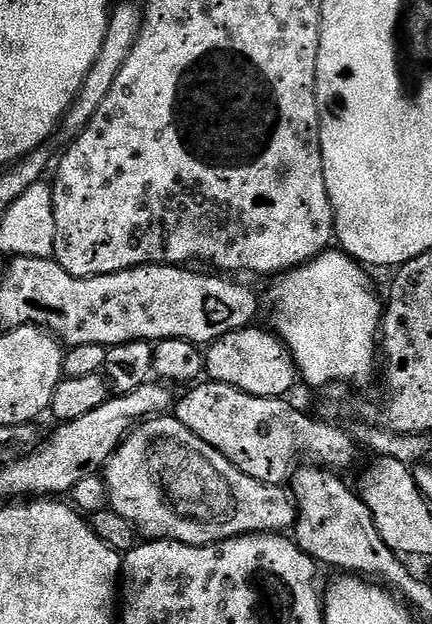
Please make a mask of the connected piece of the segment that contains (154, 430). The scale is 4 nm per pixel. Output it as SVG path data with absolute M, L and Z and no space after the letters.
M153 416L139 423L116 449L114 456L108 461L102 477L105 484L108 485L108 504L110 509L118 512L118 516L122 516L125 520L130 520L130 524L134 524L137 535L143 536L148 540L181 542L191 546L213 546L215 542L224 542L228 538L241 538L244 534L284 534L295 527L298 517L296 499L292 497L291 493L284 486L262 484L258 480L246 476L246 472L234 468L230 464L230 460L226 460L222 456L222 452L210 448L210 444L206 444L206 440L198 440L198 436L194 436L194 432L190 432L190 428L183 426L174 416Z

